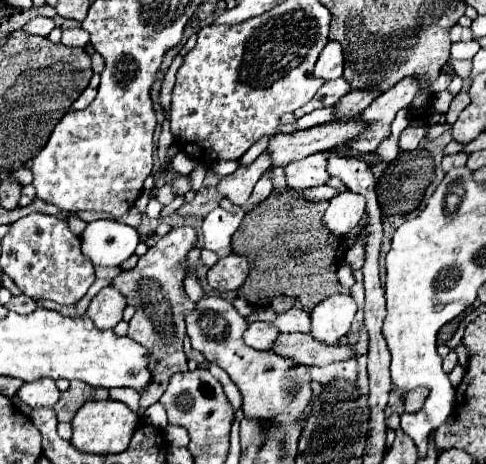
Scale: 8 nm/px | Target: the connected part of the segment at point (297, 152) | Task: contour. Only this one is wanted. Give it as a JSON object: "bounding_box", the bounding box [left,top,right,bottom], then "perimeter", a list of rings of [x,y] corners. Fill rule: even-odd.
{"bounding_box":[265,119,363,167],"perimeter":[[[351,119],[343,123],[323,123],[291,135],[271,135],[265,153],[271,157],[273,167],[285,167],[287,163],[305,159],[307,155],[313,155],[317,151],[327,151],[337,145],[343,145],[347,139],[357,137],[363,127],[363,123]]]}

